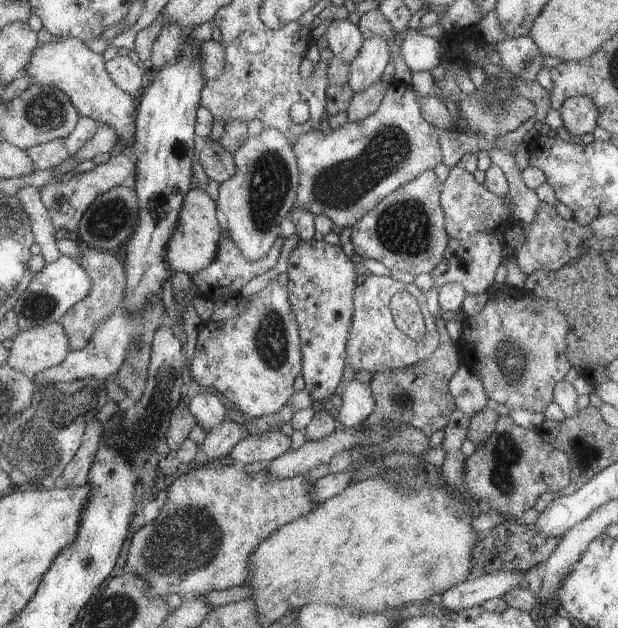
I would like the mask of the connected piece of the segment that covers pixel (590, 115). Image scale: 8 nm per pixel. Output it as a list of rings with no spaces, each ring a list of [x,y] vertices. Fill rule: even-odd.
[[[588,97],[567,98],[558,110],[561,113],[563,125],[571,135],[587,135],[597,126],[599,110]]]

